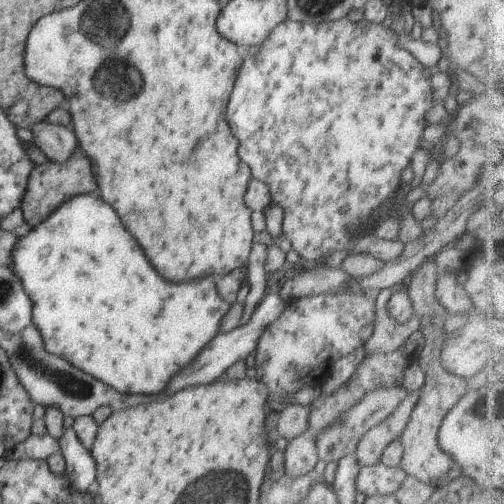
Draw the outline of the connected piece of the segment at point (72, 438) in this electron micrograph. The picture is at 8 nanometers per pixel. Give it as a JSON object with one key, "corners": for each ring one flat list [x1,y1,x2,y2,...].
{"corners":[[73,427,65,428,57,441,59,452,65,460,65,474,69,478,69,487,74,493,86,492,88,486,97,478,97,466,91,451,84,448]]}

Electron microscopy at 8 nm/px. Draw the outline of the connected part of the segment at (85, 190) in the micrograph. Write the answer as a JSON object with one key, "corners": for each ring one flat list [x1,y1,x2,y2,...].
{"corners":[[76,150,63,163,48,160,38,166,36,165,30,173,27,184,27,190,21,203,27,228,39,225,69,198,92,194,92,192,98,190,98,184,96,184,92,170,90,170,88,158,82,152,76,152]]}

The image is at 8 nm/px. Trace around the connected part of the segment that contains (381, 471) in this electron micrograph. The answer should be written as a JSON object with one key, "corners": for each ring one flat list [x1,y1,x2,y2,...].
{"corners":[[379,462,371,467,361,467,356,477,356,488,368,497,394,495,402,486,407,474,401,467,389,467]]}

